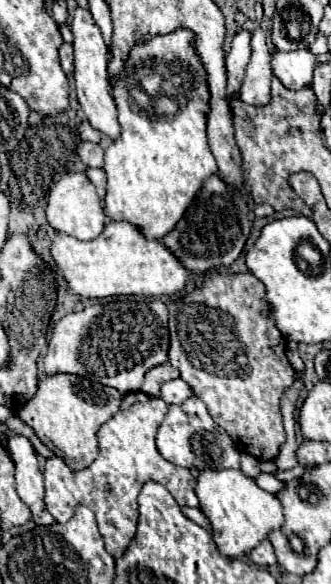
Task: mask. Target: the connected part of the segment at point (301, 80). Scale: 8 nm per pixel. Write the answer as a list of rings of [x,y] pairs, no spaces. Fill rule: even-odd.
[[[293,50],[293,52],[277,52],[273,56],[273,74],[287,86],[289,90],[297,92],[311,84],[313,70],[315,70],[315,54],[311,50]]]

